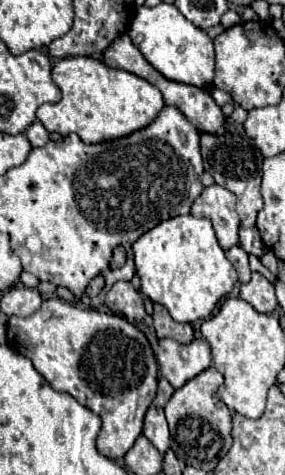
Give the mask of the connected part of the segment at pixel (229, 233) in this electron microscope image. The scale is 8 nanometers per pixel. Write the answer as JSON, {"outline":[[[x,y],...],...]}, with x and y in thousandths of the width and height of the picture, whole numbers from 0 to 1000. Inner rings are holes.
{"outline":[[[747,387],[726,392],[670,434],[670,451],[684,459],[740,463],[768,518],[782,526],[804,526],[839,509],[839,455],[825,446],[825,421],[832,417],[818,404],[768,387]]]}

